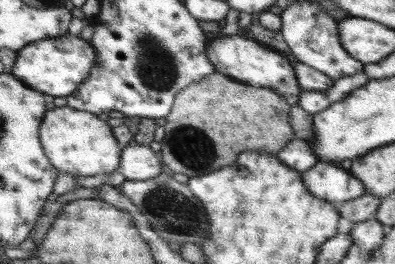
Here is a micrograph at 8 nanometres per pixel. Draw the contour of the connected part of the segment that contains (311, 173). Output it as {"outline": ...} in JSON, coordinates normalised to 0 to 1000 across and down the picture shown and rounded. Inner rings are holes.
{"outline":[[[803,614],[767,652],[782,731],[851,777],[924,735],[919,693],[848,614]]]}

